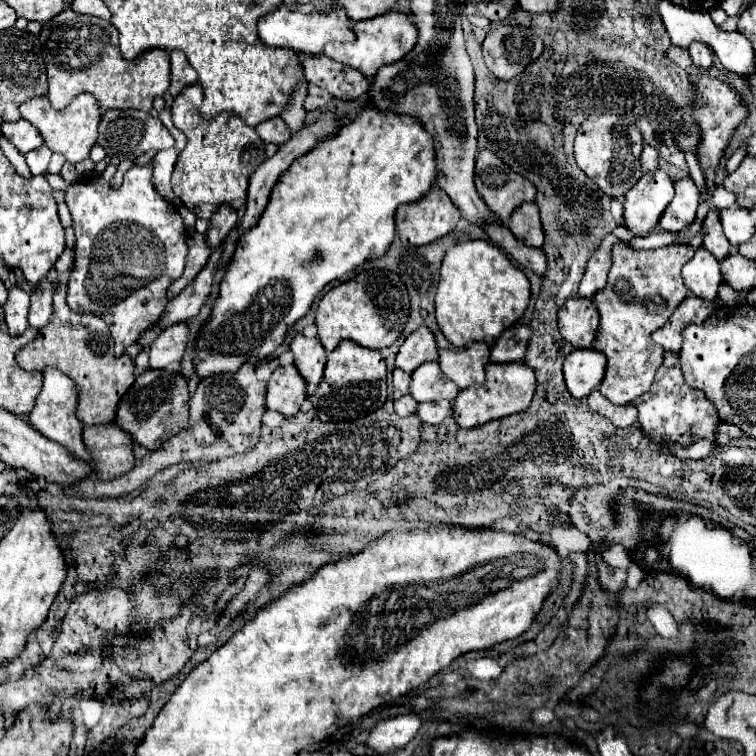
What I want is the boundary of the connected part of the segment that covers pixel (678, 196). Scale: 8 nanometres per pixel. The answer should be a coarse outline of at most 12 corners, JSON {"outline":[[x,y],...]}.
{"outline":[[691,178],[677,180],[659,228],[685,230],[701,194]]}

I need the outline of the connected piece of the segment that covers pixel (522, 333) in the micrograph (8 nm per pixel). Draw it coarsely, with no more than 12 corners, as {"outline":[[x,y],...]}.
{"outline":[[529,326],[507,328],[491,346],[489,362],[519,362]]}

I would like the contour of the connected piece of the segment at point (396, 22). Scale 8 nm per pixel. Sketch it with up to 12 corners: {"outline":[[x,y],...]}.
{"outline":[[397,10],[353,24],[355,42],[323,54],[369,78],[417,42]]}

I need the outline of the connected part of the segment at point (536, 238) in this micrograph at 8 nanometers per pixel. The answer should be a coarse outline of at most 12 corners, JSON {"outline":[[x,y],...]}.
{"outline":[[521,204],[507,220],[513,236],[541,248],[539,212]]}

